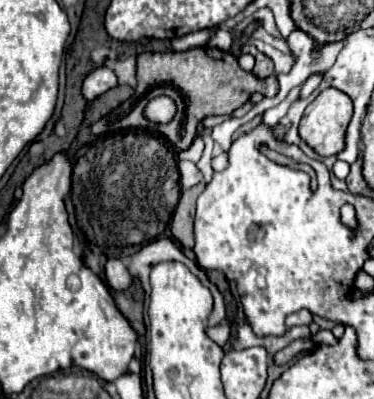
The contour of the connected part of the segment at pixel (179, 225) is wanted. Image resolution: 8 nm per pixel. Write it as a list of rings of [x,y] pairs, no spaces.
[[[205,182],[181,190],[181,198],[179,204],[175,208],[173,214],[173,222],[171,222],[171,234],[173,238],[185,246],[185,248],[193,248],[195,240],[193,240],[193,218],[195,218],[195,202],[199,198],[199,194],[205,190]]]

